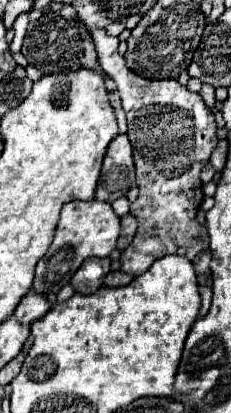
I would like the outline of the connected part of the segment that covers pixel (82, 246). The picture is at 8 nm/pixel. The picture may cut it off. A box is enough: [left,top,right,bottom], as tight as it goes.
[32,199,120,303]

